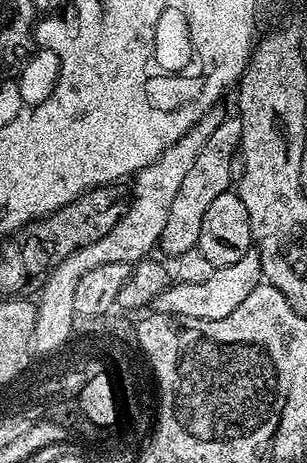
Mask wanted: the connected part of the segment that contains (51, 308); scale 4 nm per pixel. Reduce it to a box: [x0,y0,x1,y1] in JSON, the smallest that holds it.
[34,112,222,354]

